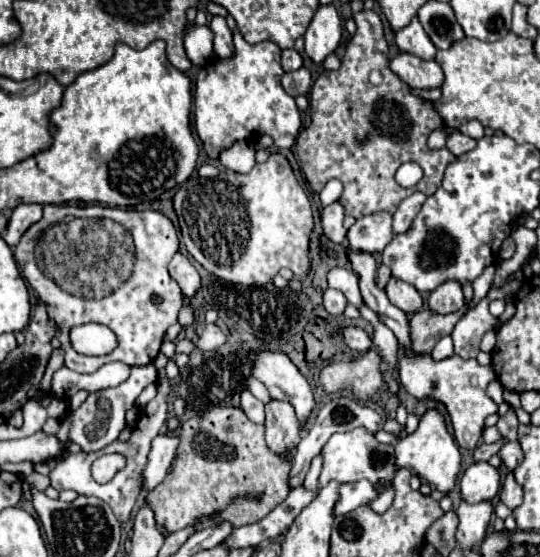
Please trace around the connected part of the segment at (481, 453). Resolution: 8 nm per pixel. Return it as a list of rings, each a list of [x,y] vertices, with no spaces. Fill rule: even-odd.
[[[505,439],[497,441],[497,443],[493,443],[493,445],[487,445],[487,443],[479,445],[479,447],[473,451],[473,461],[475,461],[475,463],[479,463],[479,461],[487,461],[491,455],[495,455],[495,453],[499,451],[499,447],[501,447],[503,443],[505,443]]]

